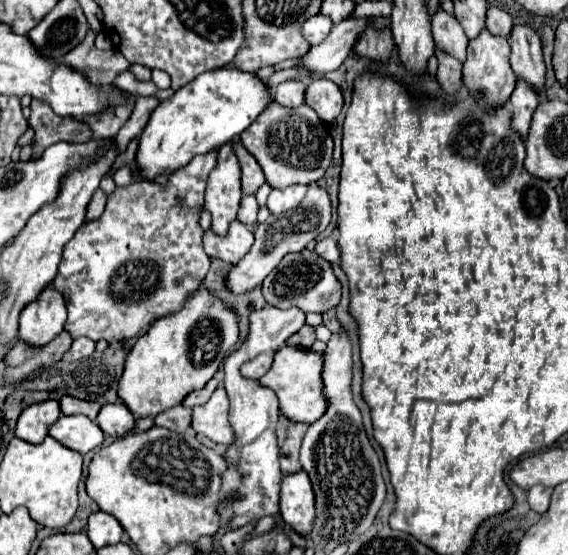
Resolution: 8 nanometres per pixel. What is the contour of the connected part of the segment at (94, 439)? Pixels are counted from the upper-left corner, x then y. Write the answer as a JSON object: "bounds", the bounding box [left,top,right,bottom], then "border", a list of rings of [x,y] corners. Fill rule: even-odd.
{"bounds":[50,415,104,455],"border":[[[62,415],[50,427],[50,435],[58,439],[64,447],[82,455],[96,449],[104,441],[102,429],[92,419],[82,415]]]}

